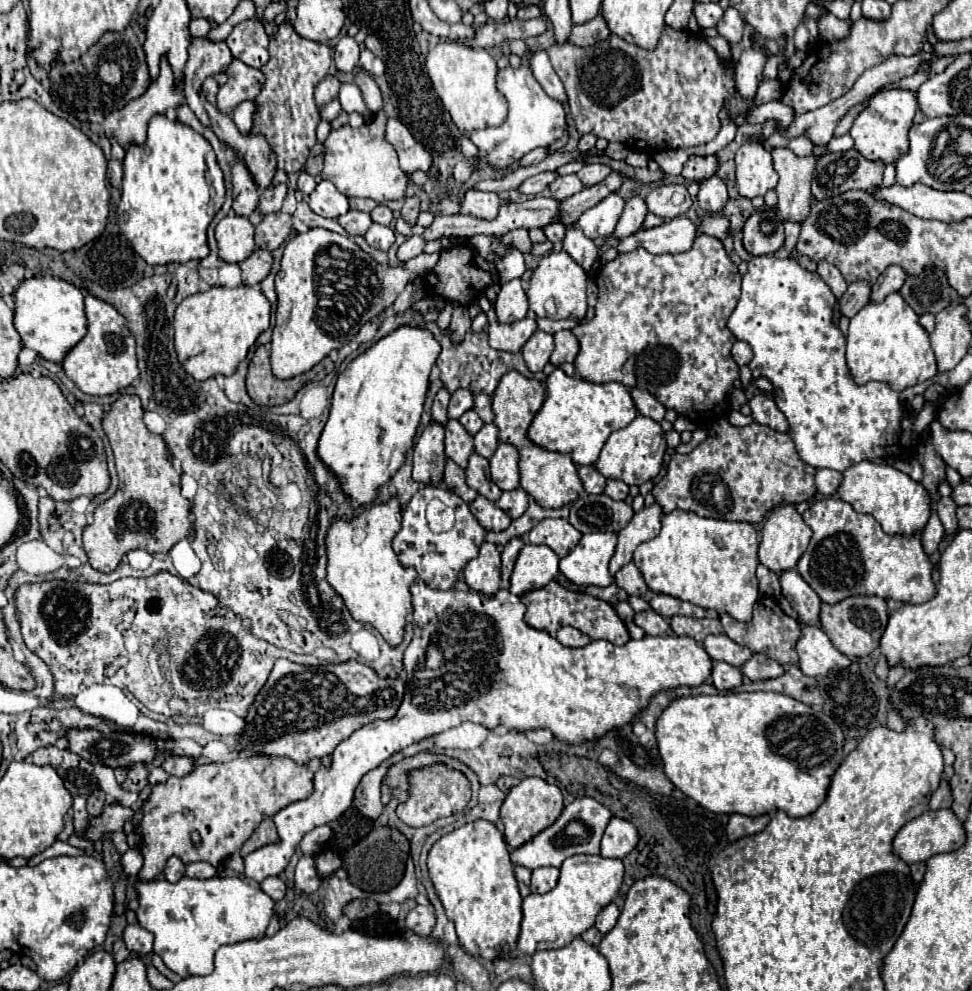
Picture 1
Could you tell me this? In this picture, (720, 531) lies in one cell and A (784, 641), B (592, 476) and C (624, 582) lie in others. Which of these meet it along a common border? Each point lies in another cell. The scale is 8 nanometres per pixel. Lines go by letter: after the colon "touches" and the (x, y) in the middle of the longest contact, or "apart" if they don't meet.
A: touches (737, 619)
B: apart
C: touches (642, 575)

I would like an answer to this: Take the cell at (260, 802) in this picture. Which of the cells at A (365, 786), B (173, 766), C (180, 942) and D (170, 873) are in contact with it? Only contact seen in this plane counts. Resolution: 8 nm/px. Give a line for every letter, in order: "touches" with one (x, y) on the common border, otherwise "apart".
A: apart
B: touches (183, 775)
C: touches (146, 881)
D: touches (170, 857)

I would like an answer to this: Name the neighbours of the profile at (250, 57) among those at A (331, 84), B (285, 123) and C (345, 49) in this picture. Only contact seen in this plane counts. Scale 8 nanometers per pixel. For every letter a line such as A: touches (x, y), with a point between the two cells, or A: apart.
A: apart
B: touches (267, 53)
C: apart

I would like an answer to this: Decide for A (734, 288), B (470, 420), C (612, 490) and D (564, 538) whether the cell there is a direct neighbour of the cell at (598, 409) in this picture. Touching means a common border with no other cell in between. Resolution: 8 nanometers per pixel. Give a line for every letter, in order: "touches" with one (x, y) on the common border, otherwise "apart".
A: touches (602, 383)
B: apart
C: apart
D: apart

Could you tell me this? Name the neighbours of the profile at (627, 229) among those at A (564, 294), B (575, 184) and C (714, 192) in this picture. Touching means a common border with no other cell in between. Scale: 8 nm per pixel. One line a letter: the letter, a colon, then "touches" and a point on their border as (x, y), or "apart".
A: apart
B: apart
C: apart

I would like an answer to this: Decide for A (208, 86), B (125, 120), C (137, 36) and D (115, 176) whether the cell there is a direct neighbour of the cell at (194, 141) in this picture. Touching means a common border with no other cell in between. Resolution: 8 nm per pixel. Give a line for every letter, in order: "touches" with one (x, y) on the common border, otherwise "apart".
A: apart
B: touches (146, 130)
C: apart
D: touches (122, 175)

